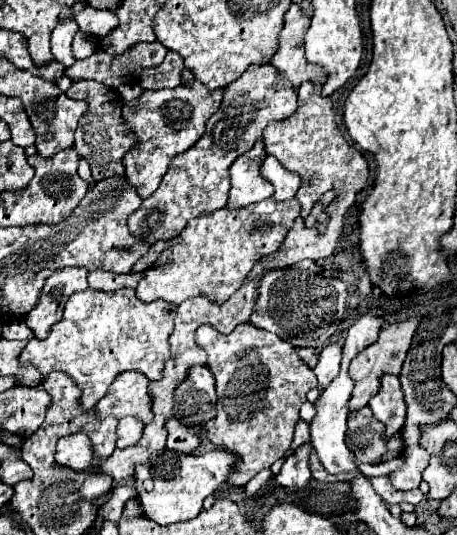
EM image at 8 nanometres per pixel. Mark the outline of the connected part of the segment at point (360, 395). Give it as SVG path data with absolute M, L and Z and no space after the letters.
M412 317L412 319L404 319L404 321L398 321L394 325L384 325L384 329L380 331L380 337L376 343L372 343L370 347L366 347L364 351L360 351L352 363L350 363L350 377L354 379L354 391L352 391L352 397L350 397L350 413L358 411L362 405L368 405L370 397L378 393L380 389L380 377L388 371L392 375L398 375L400 369L402 369L402 363L406 359L406 353L408 353L408 347L412 343L412 337L414 337L414 331L420 323L420 317Z

